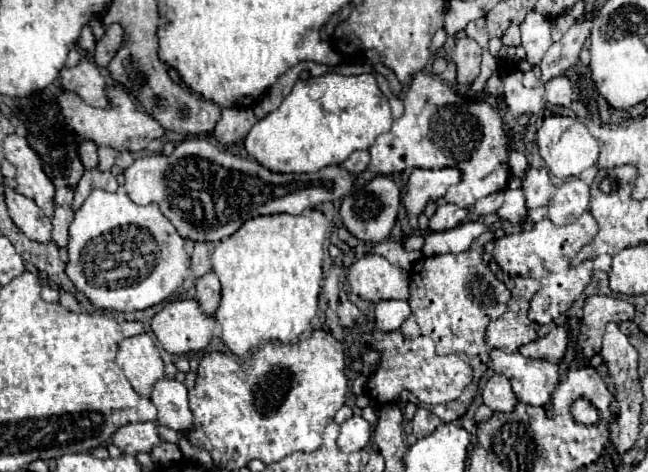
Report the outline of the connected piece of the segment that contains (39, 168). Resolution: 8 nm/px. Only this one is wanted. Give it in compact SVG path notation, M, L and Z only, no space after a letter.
M26 136L4 138L4 156L16 166L16 192L32 198L48 218L54 216L54 184Z

